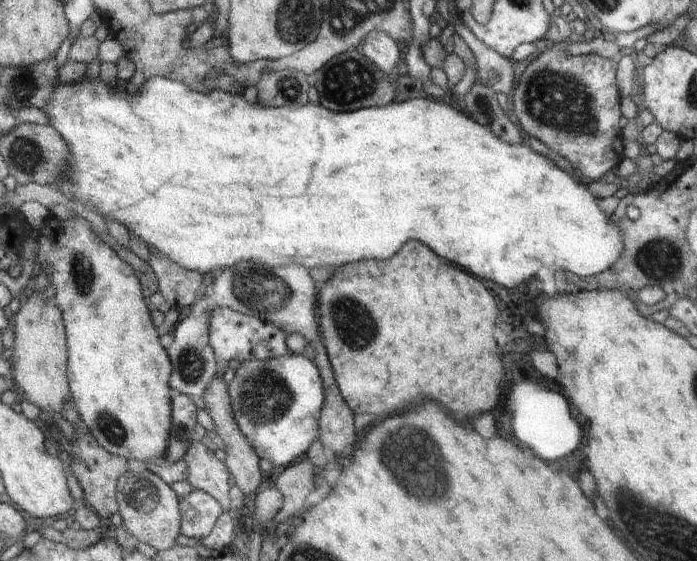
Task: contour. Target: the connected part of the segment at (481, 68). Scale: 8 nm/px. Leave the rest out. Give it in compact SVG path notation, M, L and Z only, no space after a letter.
M458 19L456 32L472 51L476 64L477 80L495 93L508 94L514 88L514 64L512 59L500 56L496 50L482 44Z

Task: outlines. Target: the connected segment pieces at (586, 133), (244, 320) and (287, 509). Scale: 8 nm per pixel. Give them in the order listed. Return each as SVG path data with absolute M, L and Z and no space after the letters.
M558 46L542 47L540 56L526 66L520 83L516 90L514 90L512 104L514 104L514 110L511 116L517 123L517 126L529 136L538 138L552 152L556 152L562 158L566 158L575 168L576 172L590 182L598 180L608 170L615 170L616 166L618 166L619 162L625 156L624 145L622 144L622 132L620 132L620 124L618 124L620 122L620 94L618 94L618 86L616 86L616 61L610 60L610 58L596 54L596 52L588 55L570 55L565 54L564 50L558 48Z
M218 306L208 316L210 323L210 341L214 348L216 358L219 361L232 365L251 360L266 362L270 358L283 357L290 354L290 348L286 345L289 334L284 332L276 323L264 321L252 315L242 314L224 306Z
M305 458L298 463L292 463L292 466L287 467L278 476L275 486L280 490L283 502L282 508L272 519L276 526L305 511L304 503L315 487L313 468L314 465Z

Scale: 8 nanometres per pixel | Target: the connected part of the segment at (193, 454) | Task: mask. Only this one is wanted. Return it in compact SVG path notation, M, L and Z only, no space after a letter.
M199 433L184 458L188 466L186 482L194 490L203 490L210 494L214 500L218 500L223 512L228 513L232 508L228 498L228 488L230 488L228 470L220 460L212 456L214 452L206 448L200 439Z

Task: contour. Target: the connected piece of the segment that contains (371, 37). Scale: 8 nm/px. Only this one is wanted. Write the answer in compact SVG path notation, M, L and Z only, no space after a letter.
M376 30L365 36L360 45L360 52L386 76L398 62L400 52L396 46L396 40L386 32Z

